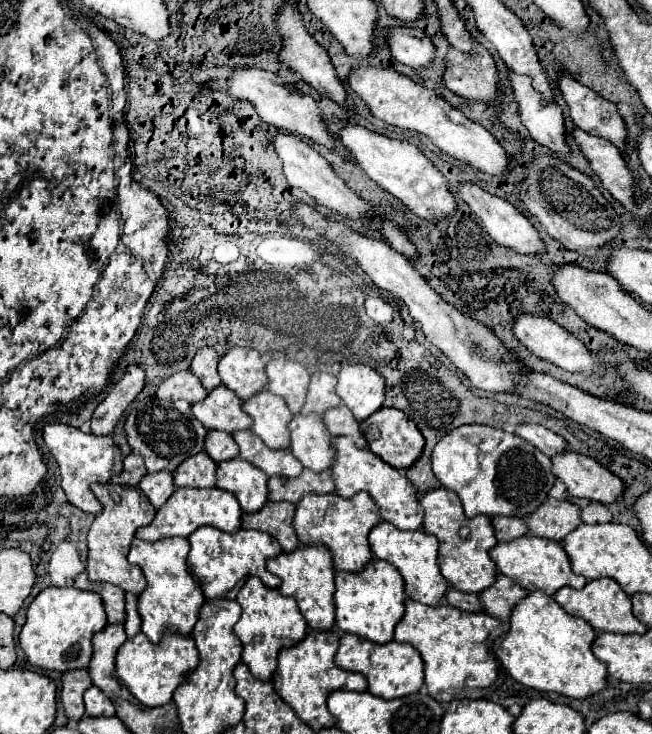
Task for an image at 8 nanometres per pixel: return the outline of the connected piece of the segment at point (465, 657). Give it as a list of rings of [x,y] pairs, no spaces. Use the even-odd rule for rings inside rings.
[[[406,601],[406,613],[402,621],[396,625],[396,641],[410,643],[420,651],[424,657],[424,675],[426,675],[426,687],[430,697],[434,697],[440,703],[450,703],[452,699],[462,699],[470,689],[486,689],[498,679],[498,661],[490,653],[490,645],[486,641],[492,641],[508,631],[508,623],[502,623],[486,613],[466,613],[460,609],[454,609],[450,605],[438,605],[438,607],[428,607],[416,601]]]

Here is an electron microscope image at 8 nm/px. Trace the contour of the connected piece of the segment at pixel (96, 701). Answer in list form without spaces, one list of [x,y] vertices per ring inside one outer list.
[[[90,687],[84,693],[84,703],[86,703],[86,715],[90,717],[112,717],[116,713],[112,701],[98,687]]]

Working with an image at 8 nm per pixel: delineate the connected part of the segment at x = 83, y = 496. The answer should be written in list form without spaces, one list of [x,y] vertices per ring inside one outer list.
[[[54,423],[44,427],[44,443],[54,455],[60,475],[62,475],[62,489],[68,497],[68,501],[82,509],[84,513],[94,513],[98,515],[102,511],[100,501],[92,493],[90,485],[92,483],[108,483],[114,475],[122,473],[122,453],[118,445],[112,441],[112,437],[98,437],[94,433],[82,433],[80,429]]]

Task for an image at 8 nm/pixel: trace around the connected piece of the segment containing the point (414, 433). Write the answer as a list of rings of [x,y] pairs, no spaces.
[[[382,407],[374,417],[368,417],[366,421],[360,423],[362,427],[362,433],[368,441],[368,447],[374,455],[378,455],[380,459],[384,459],[388,465],[396,467],[396,469],[408,469],[412,467],[418,457],[422,455],[424,451],[424,437],[422,433],[418,431],[418,427],[398,409],[386,409]]]

